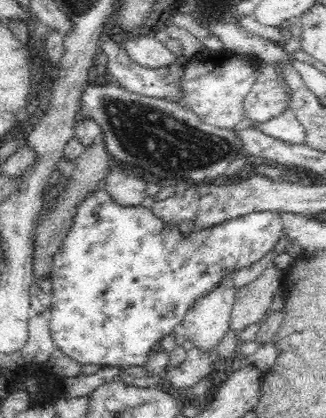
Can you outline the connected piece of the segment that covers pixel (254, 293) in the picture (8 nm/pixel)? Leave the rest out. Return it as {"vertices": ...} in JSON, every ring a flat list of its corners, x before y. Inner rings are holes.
{"vertices":[[273,262,253,282,237,289,229,323,231,330,239,334,269,314,273,294,278,288,281,290,285,273]]}

